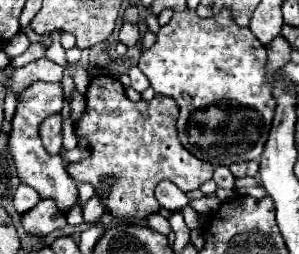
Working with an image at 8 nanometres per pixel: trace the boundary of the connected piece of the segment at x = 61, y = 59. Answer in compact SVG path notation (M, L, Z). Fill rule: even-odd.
M60 31L54 33L54 43L52 43L52 47L46 51L46 59L58 63L58 65L64 67L64 69L70 67L70 63L66 61L66 51L60 47Z

